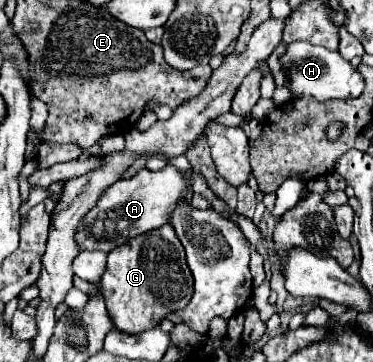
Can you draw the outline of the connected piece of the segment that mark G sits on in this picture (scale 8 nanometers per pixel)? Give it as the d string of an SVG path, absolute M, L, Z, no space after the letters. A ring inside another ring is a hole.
M171 225L149 231L115 247L107 257L107 269L99 281L107 313L115 329L137 335L157 327L169 313L181 311L193 295L193 277L185 261L185 251Z

